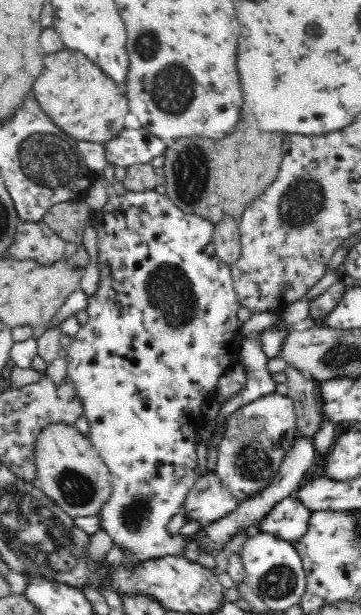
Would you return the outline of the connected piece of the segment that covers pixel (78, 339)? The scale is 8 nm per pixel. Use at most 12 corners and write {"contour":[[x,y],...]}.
{"contour":[[155,189],[100,209],[65,349],[121,565],[167,531],[241,361],[214,224]]}

